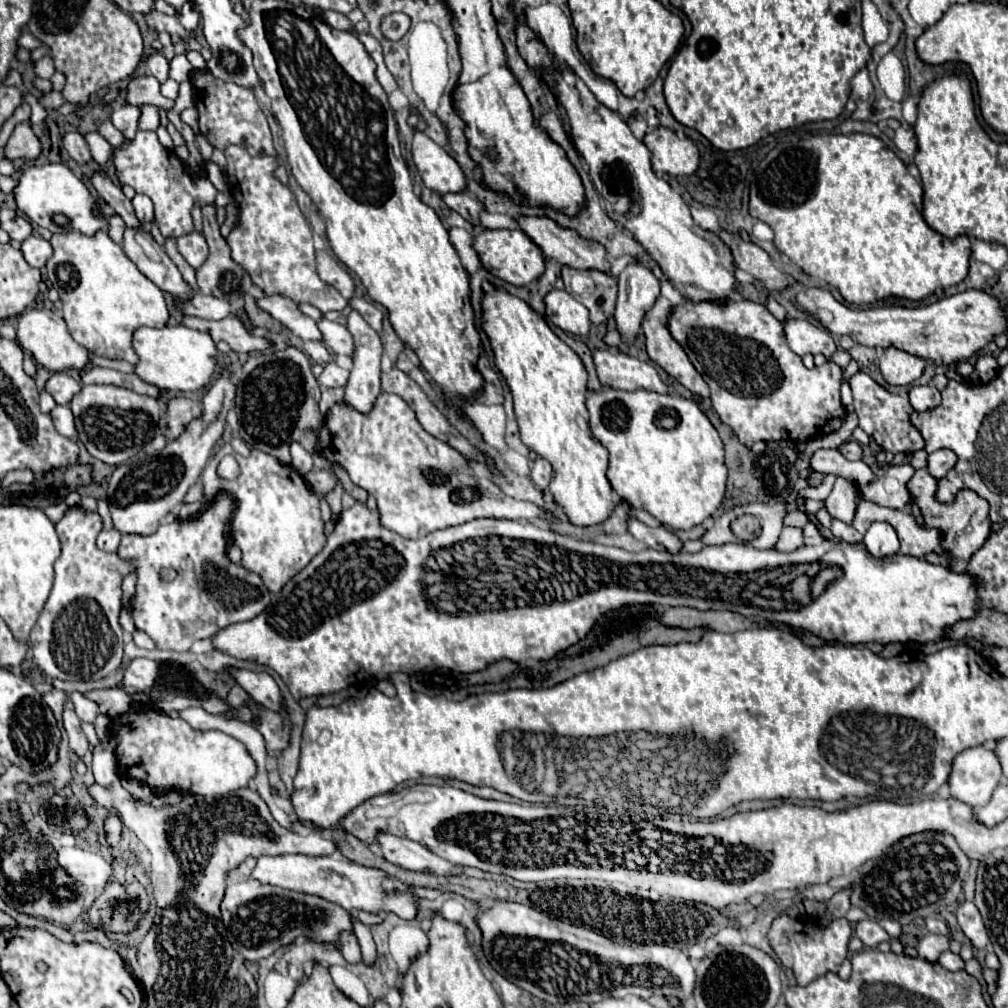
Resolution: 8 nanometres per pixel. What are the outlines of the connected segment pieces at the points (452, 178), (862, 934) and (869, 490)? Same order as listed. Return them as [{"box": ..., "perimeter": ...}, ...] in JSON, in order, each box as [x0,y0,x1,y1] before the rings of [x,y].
[{"box":[412,132,466,194],"perimeter":[[[414,132],[412,158],[426,188],[438,194],[462,192],[466,188],[458,162],[424,132]]]},{"box":[856,920,890,948],"perimeter":[[[862,920],[856,924],[856,936],[862,940],[862,944],[866,948],[876,948],[880,942],[890,940],[890,936],[886,934],[886,930],[882,926],[878,926],[872,920]]]},{"box":[860,466,914,510],"perimeter":[[[890,466],[882,478],[870,482],[868,486],[860,488],[860,496],[864,500],[876,502],[880,506],[896,508],[896,510],[906,510],[908,504],[914,504],[906,484],[914,476],[912,466]]]}]

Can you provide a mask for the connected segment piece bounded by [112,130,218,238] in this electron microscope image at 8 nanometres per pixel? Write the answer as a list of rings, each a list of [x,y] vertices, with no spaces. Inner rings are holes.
[[[136,132],[136,138],[126,146],[114,152],[112,156],[116,166],[116,178],[120,184],[132,186],[136,192],[146,194],[156,208],[156,224],[162,232],[162,236],[178,238],[184,234],[190,234],[194,230],[192,222],[192,206],[198,202],[214,204],[214,198],[218,190],[212,186],[212,182],[206,180],[206,176],[188,176],[186,170],[180,164],[180,158],[172,158],[172,154],[158,142],[156,132]]]

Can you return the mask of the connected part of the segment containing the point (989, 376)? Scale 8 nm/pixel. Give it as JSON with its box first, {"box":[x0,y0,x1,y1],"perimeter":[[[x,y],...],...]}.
{"box":[970,356,1000,384],"perimeter":[[[980,356],[974,367],[975,370],[970,376],[972,384],[985,384],[996,377],[1000,370],[996,359],[992,356]]]}

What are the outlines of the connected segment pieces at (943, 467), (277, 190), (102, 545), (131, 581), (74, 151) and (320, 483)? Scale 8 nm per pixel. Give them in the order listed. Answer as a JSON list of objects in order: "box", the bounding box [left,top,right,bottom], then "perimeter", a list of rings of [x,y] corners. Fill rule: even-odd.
[{"box":[926,450,956,478],"perimeter":[[[936,450],[936,452],[932,452],[930,456],[928,456],[928,464],[926,464],[926,468],[928,468],[928,472],[934,476],[934,478],[942,478],[942,476],[946,476],[946,472],[956,464],[956,454],[952,452],[952,450]]]},{"box":[226,146,348,314],"perimeter":[[[242,146],[226,148],[226,160],[230,164],[230,170],[226,170],[228,188],[240,206],[240,224],[228,236],[232,260],[240,264],[250,274],[252,282],[266,294],[282,294],[296,304],[310,302],[322,314],[344,310],[348,300],[334,286],[318,278],[312,230],[294,194],[272,176],[276,160],[272,156],[252,158]]]},{"box":[96,528,120,552],"perimeter":[[[110,528],[110,530],[102,530],[102,532],[98,534],[96,546],[98,546],[100,550],[116,552],[116,550],[118,550],[118,544],[120,544],[120,532],[114,532],[114,528]]]},{"box":[122,574,136,606],"perimeter":[[[130,574],[130,576],[124,578],[122,590],[124,590],[124,604],[128,606],[128,604],[134,600],[134,592],[136,592],[136,574]]]},{"box":[62,132,92,162],"perimeter":[[[66,132],[62,138],[62,144],[64,144],[66,152],[70,154],[70,158],[74,158],[76,162],[88,162],[92,158],[90,150],[84,142],[84,136],[78,132]]]},{"box":[304,470,336,496],"perimeter":[[[312,470],[304,476],[306,484],[318,494],[318,496],[324,496],[328,494],[334,486],[336,486],[336,480],[334,476],[328,472],[328,470]]]}]

